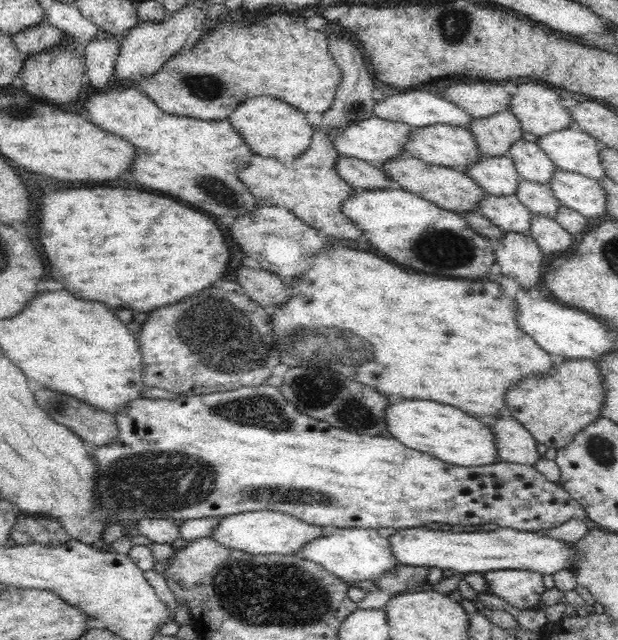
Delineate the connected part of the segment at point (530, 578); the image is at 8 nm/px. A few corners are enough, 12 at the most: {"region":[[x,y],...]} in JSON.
{"region":[[484,572],[489,591],[518,609],[537,609],[543,575]]}

